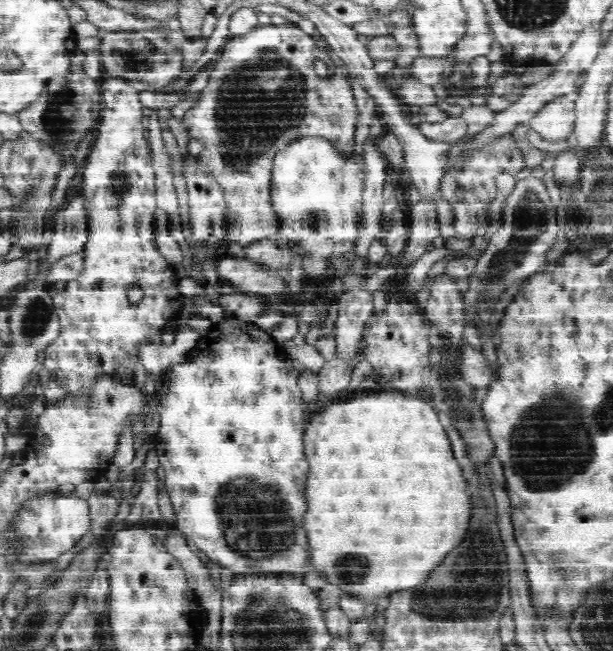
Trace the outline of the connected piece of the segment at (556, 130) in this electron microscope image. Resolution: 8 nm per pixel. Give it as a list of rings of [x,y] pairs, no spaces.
[[[560,96],[546,103],[528,124],[546,140],[571,139],[575,129],[576,109],[572,96]]]

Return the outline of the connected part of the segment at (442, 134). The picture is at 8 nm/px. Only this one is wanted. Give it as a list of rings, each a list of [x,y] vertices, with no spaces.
[[[464,115],[449,116],[442,122],[420,123],[419,131],[428,138],[438,142],[457,143],[468,137],[468,121]]]

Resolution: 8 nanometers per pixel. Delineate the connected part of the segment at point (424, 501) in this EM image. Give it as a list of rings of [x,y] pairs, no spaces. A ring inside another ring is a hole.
[[[382,386],[374,391],[356,390],[353,393],[341,393],[336,398],[325,401],[316,401],[311,406],[306,405],[305,424],[303,426],[303,446],[305,456],[308,456],[308,476],[306,476],[306,512],[302,514],[302,530],[306,534],[305,562],[309,570],[314,570],[319,577],[343,590],[346,594],[358,596],[364,604],[378,602],[382,594],[391,594],[394,590],[412,588],[418,582],[430,576],[430,568],[434,570],[438,562],[446,556],[446,550],[458,542],[462,530],[466,528],[470,510],[470,503],[466,502],[464,492],[463,471],[456,463],[450,448],[450,441],[443,432],[439,421],[439,414],[432,411],[432,406],[426,400],[412,398],[392,388]]]

